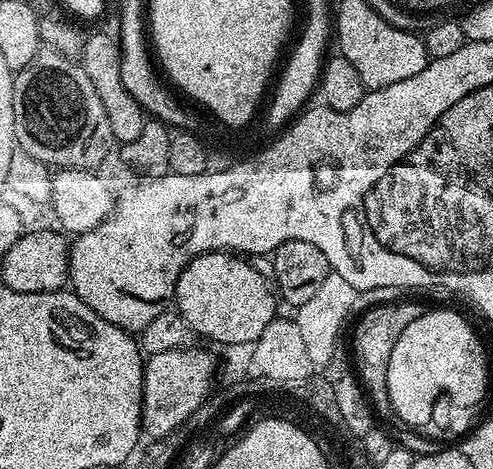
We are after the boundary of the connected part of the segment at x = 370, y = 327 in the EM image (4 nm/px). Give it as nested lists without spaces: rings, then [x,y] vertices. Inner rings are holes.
[[[401,300],[398,304],[377,304],[374,308],[369,308],[361,317],[356,317],[353,328],[353,348],[351,347],[351,359],[353,367],[357,373],[357,379],[365,387],[365,395],[369,398],[369,403],[373,405],[373,410],[378,421],[394,419],[391,398],[387,394],[387,362],[391,362],[391,350],[395,350],[395,342],[399,342],[403,330],[415,322],[423,311],[422,305],[408,304]]]

